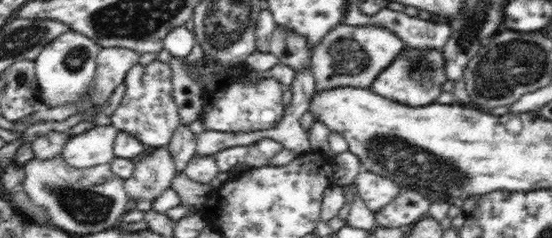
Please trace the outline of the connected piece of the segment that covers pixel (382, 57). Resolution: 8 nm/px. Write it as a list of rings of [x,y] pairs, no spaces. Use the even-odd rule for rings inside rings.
[[[339,23],[337,27],[330,28],[321,43],[317,43],[311,55],[311,70],[317,90],[321,87],[363,87],[370,88],[377,75],[397,59],[401,49],[406,43],[393,31],[381,26],[352,26]]]

